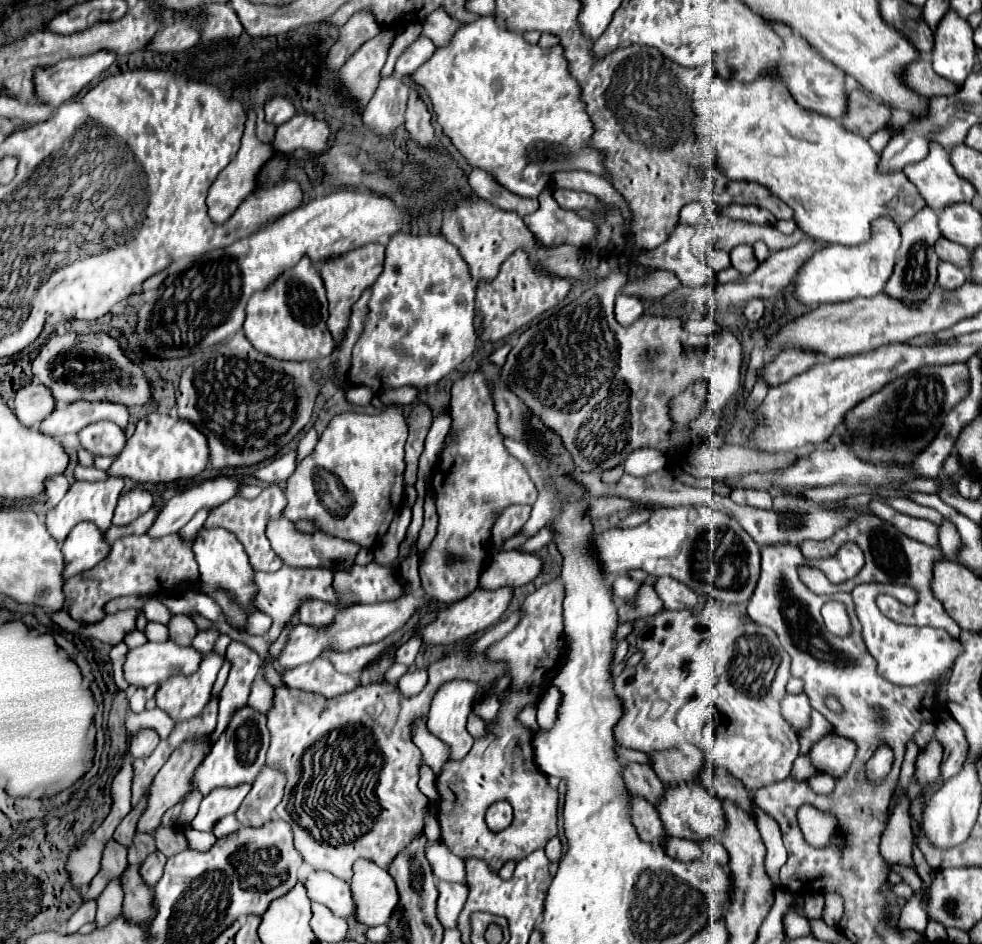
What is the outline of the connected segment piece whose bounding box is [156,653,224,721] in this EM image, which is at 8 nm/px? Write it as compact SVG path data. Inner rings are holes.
M216 653L204 655L200 669L194 675L176 675L166 679L158 693L156 693L156 705L168 713L174 721L186 721L192 717L198 717L204 709L204 705L210 701L212 685L216 681L216 675L224 663L224 657Z

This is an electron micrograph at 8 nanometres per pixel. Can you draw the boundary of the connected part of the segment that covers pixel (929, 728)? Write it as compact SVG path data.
M924 723L924 725L920 727L920 731L914 735L914 741L918 743L918 747L924 747L924 745L928 745L928 741L932 739L932 733L934 733L934 729L936 729L936 725L934 725L934 723Z

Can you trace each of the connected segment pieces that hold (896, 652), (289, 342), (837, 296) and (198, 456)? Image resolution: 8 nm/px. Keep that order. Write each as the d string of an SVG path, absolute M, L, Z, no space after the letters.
M874 583L858 585L852 591L856 615L862 623L864 643L878 661L880 677L888 679L894 685L916 685L944 675L952 667L954 659L962 653L960 641L936 627L908 627L890 621L880 613L876 605L876 595L878 595L878 587L874 587Z
M300 259L298 265L294 265L290 271L284 271L266 291L254 293L246 305L246 321L242 325L246 339L252 343L256 351L262 351L264 355L270 355L274 359L282 361L320 361L332 353L334 341L332 335L326 329L328 319L328 301L324 283L310 259Z
M880 217L872 223L872 235L868 243L856 247L830 245L816 251L798 271L794 279L794 297L806 307L818 307L826 303L844 303L858 297L874 297L882 293L886 279L892 275L896 251L900 247L900 227L888 219Z
M150 413L138 421L134 435L128 439L108 473L112 477L134 479L136 483L170 483L200 475L208 463L210 449L206 437L188 419L178 419L168 413Z

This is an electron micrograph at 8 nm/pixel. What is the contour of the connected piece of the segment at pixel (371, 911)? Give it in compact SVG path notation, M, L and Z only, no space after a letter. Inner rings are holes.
M358 859L352 871L354 875L350 879L350 891L356 905L356 923L366 927L388 923L398 903L394 879L386 869L370 863L368 859Z

